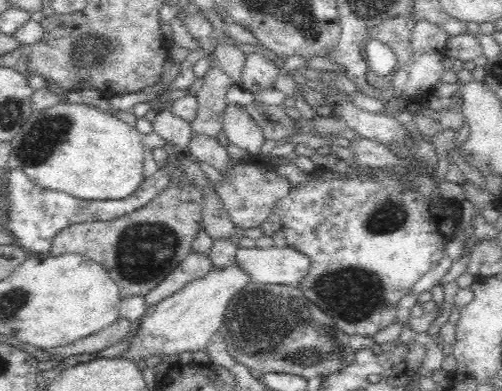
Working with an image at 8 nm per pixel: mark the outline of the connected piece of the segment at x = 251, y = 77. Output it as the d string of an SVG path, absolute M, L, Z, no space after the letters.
M262 50L250 53L245 60L238 85L251 93L273 89L279 73L275 61L275 57Z

